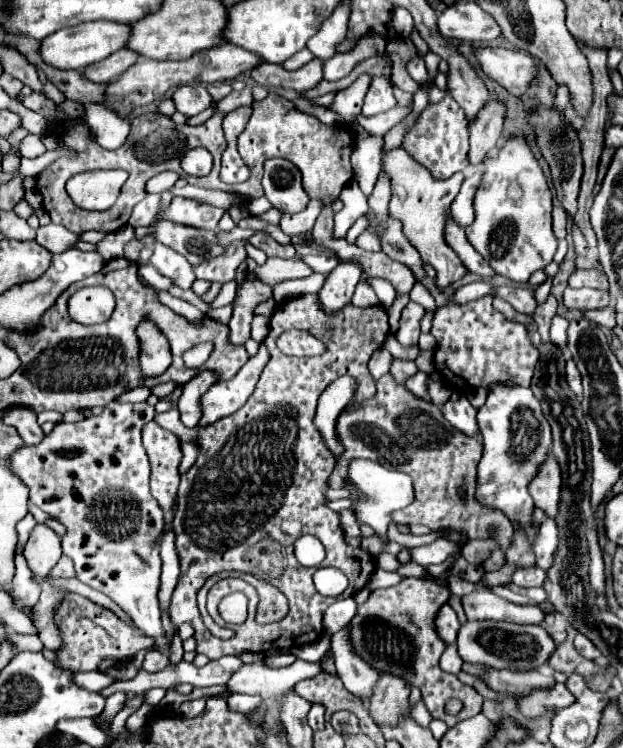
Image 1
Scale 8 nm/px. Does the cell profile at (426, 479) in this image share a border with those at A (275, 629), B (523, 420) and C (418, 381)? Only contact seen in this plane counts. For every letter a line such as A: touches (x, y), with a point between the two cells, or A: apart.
A: touches (366, 399)
B: touches (476, 486)
C: touches (414, 394)

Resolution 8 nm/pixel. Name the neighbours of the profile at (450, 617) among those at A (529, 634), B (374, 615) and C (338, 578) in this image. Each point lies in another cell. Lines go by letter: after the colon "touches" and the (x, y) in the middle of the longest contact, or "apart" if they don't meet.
A: touches (457, 633)
B: touches (435, 625)
C: apart

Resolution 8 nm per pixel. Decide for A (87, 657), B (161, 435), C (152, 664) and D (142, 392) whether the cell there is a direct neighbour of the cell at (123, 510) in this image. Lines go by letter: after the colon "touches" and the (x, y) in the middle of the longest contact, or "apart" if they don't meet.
A: touches (144, 634)
B: touches (149, 475)
C: touches (160, 652)
D: touches (131, 401)

